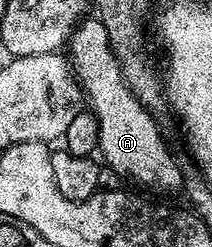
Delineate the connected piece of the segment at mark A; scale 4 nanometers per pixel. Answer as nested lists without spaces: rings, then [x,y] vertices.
[[[93,16],[81,20],[71,34],[67,50],[76,79],[84,92],[86,105],[98,120],[99,152],[105,158],[104,163],[122,179],[129,178],[151,190],[171,192],[177,189],[183,182],[183,172],[153,120],[154,115],[136,99],[131,88],[128,87],[119,60],[111,49],[108,31],[105,30],[104,24]]]

